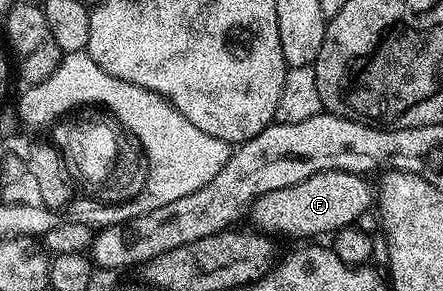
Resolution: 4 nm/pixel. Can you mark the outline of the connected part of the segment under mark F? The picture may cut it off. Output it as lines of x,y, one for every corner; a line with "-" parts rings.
329,170
318,172
293,186
281,186
281,190
269,190
269,194
261,194
249,209
250,219
255,219
254,227
260,232
279,236
311,236
307,238
323,238
328,234
334,234
340,228
349,228
356,223
366,212
373,208
373,188
366,175
358,172
342,172
341,170

